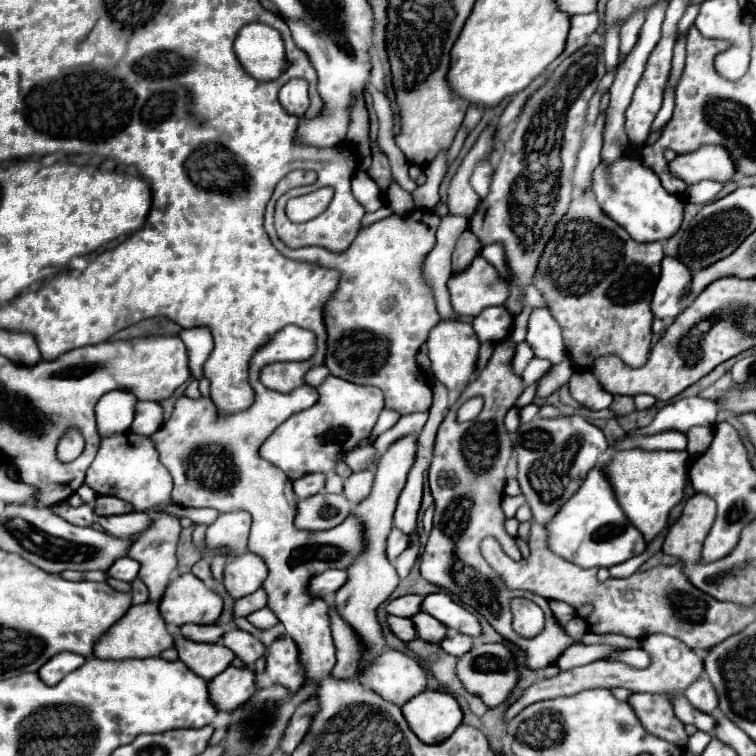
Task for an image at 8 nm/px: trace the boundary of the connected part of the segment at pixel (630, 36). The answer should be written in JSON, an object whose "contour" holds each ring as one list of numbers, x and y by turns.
{"contour":[[639,12,639,14,631,16,631,18,627,20,627,24,621,28,621,44,627,44,627,50,629,50,629,52,631,52,631,48,635,46,635,40,637,40,637,36,639,36,639,30,641,30,643,20,645,20,645,16,643,16,643,12]]}

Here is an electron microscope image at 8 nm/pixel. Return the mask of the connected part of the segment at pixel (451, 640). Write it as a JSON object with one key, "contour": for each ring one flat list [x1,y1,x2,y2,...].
{"contour":[[449,630,447,636,439,642,439,646,441,646,445,652,451,652,451,656,463,656,463,654,469,652,469,648,473,646,473,638,471,638,471,636,465,636,465,634,461,634,461,632]]}

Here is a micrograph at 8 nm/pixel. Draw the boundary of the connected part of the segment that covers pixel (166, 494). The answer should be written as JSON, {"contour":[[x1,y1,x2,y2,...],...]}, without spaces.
{"contour":[[133,432,101,438,101,448,87,470,85,484,91,486,99,496,117,496,133,504,135,512,147,512,153,506,173,502,173,480,167,468,159,462,159,454,153,442,147,436,139,436]]}

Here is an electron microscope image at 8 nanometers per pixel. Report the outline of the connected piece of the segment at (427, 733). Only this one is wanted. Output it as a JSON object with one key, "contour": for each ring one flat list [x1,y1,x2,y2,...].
{"contour":[[425,690,411,698,401,710,409,728,425,744,439,744,447,740,463,718,457,700,439,690]]}

